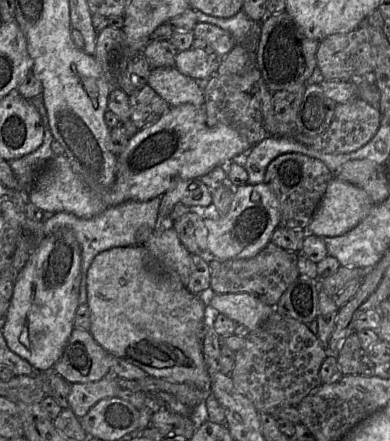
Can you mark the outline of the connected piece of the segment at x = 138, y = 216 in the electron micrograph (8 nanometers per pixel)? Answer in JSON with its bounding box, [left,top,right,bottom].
[43,196,161,303]

